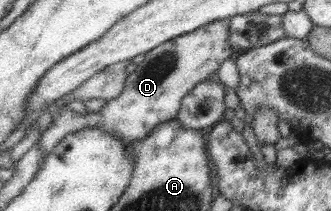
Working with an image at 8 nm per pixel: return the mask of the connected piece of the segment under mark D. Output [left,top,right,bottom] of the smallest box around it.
[38,20,232,163]

